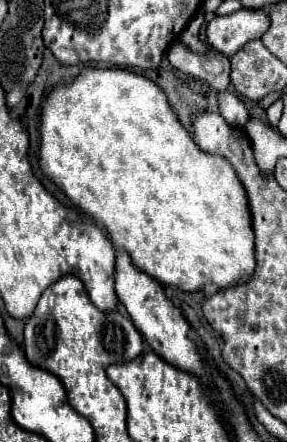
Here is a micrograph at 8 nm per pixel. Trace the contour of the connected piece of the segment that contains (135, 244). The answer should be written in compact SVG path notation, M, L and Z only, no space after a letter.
M84 67L82 73L74 79L74 83L56 85L54 89L50 89L46 95L46 101L42 103L42 113L40 113L38 161L46 177L52 179L84 215L92 217L102 229L106 229L114 247L120 247L128 255L132 255L132 261L136 263L136 267L140 267L140 271L148 271L148 275L152 275L156 281L164 285L180 287L182 291L198 291L208 283L216 287L230 287L250 279L254 271L254 233L252 233L252 221L250 221L244 187L238 183L238 177L232 165L224 157L208 155L194 145L190 133L182 127L182 123L170 109L164 91L150 79L142 75L134 75L132 71L126 71L126 69Z

